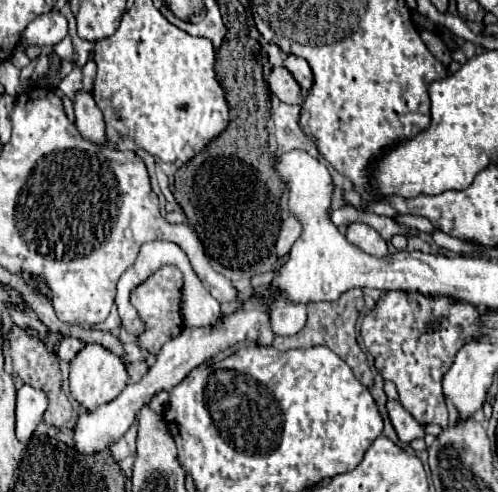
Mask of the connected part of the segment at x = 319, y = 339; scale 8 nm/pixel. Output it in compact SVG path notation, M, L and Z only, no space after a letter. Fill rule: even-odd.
M351 289L351 291L343 293L337 301L331 301L331 303L325 303L325 301L323 303L309 303L307 309L309 309L309 319L307 319L305 329L301 329L297 335L291 335L291 337L275 337L273 347L279 351L289 351L289 349L297 349L297 347L317 347L317 345L329 347L333 353L337 353L351 367L355 377L365 387L371 387L373 373L371 373L367 359L365 359L363 351L359 349L357 339L355 339L355 321L359 317L359 311L363 309L361 289Z

